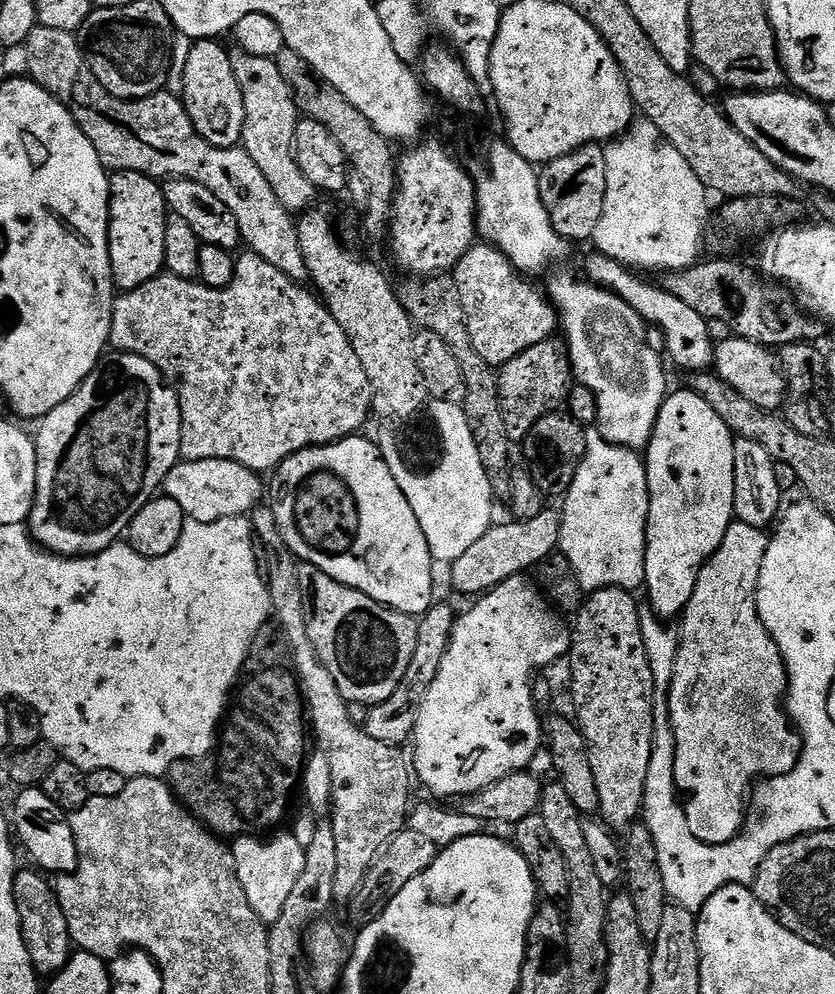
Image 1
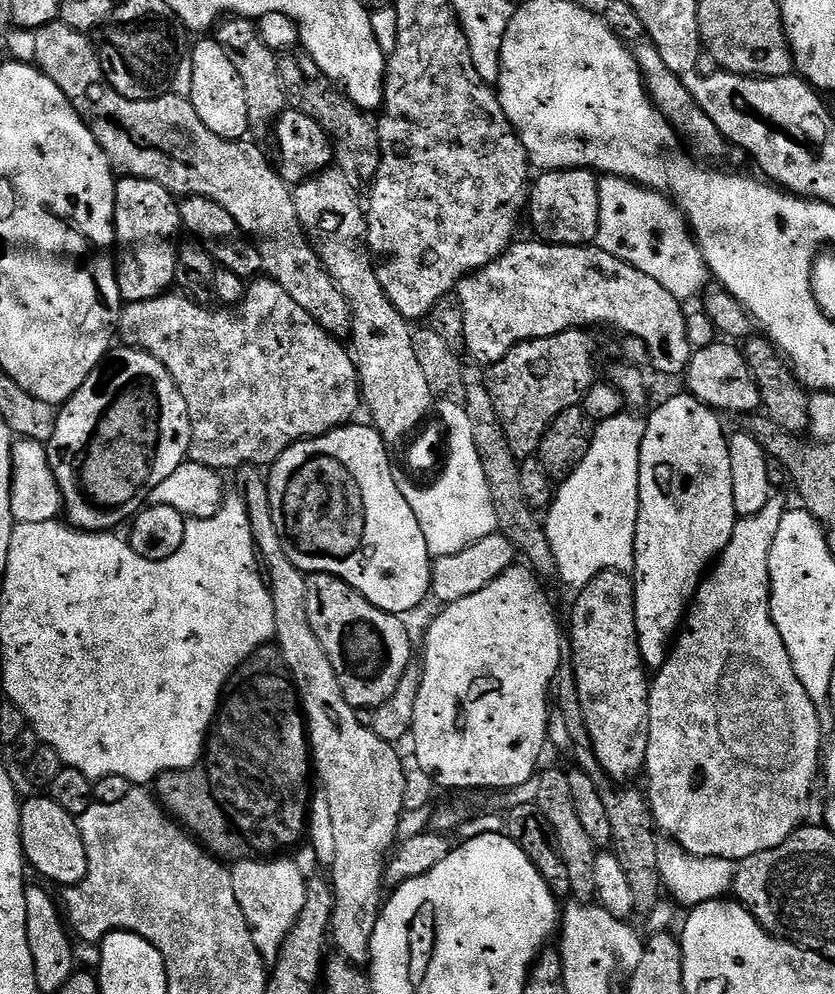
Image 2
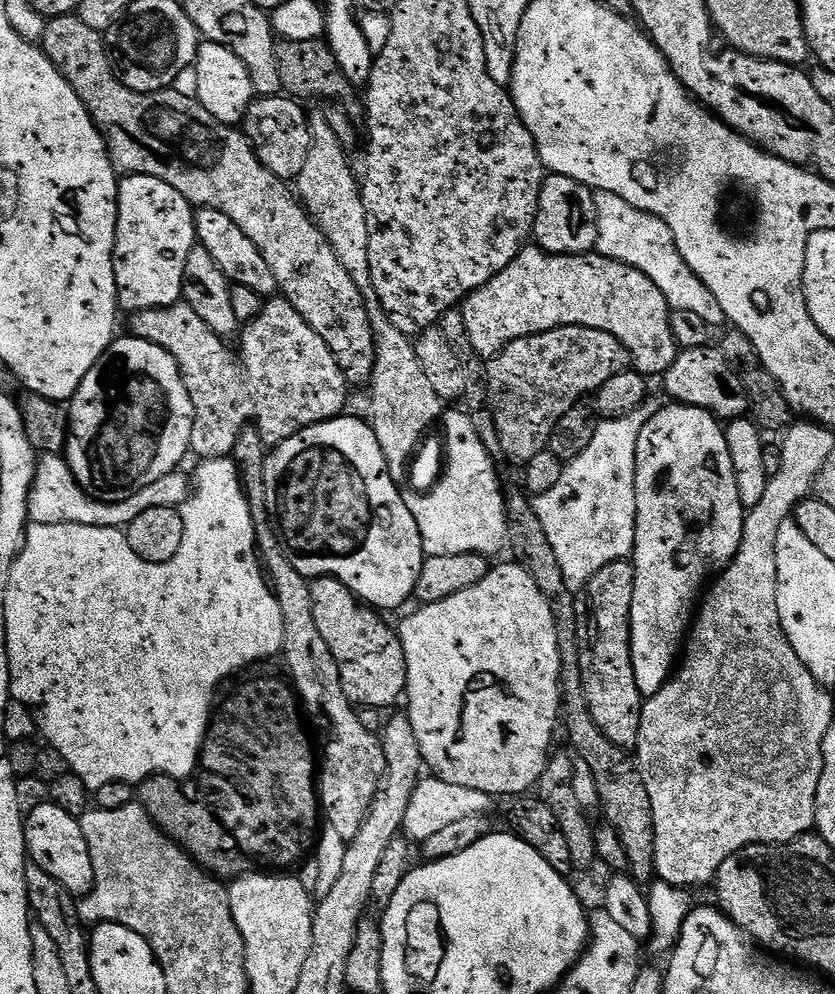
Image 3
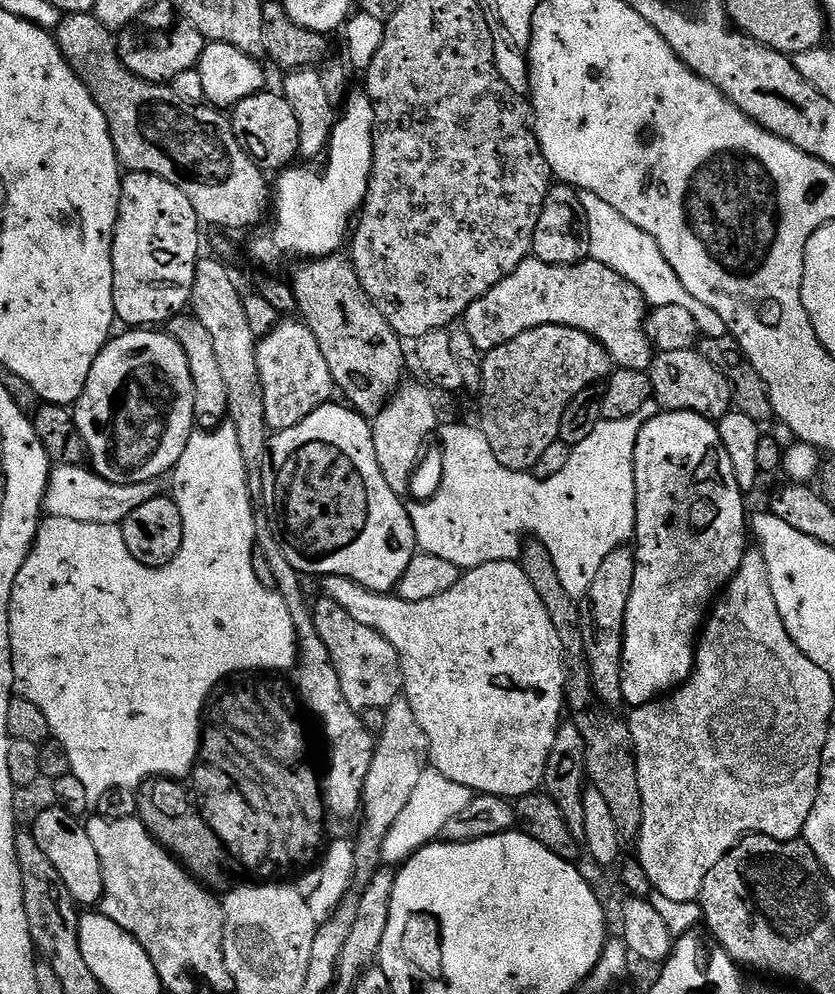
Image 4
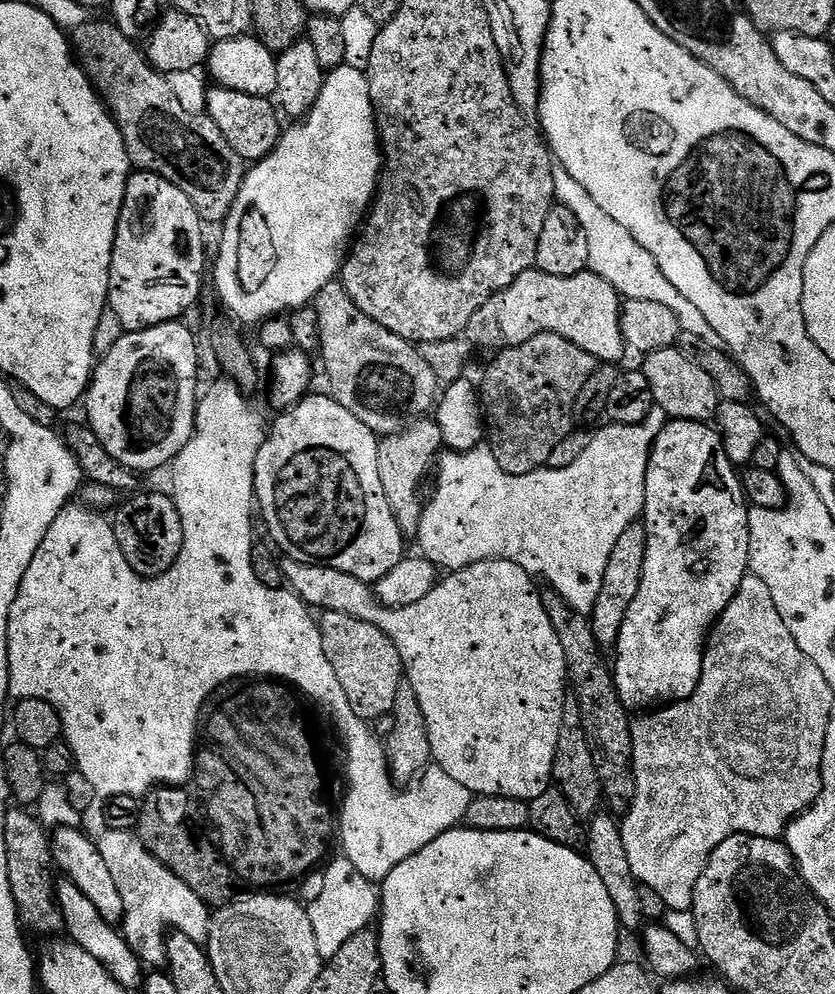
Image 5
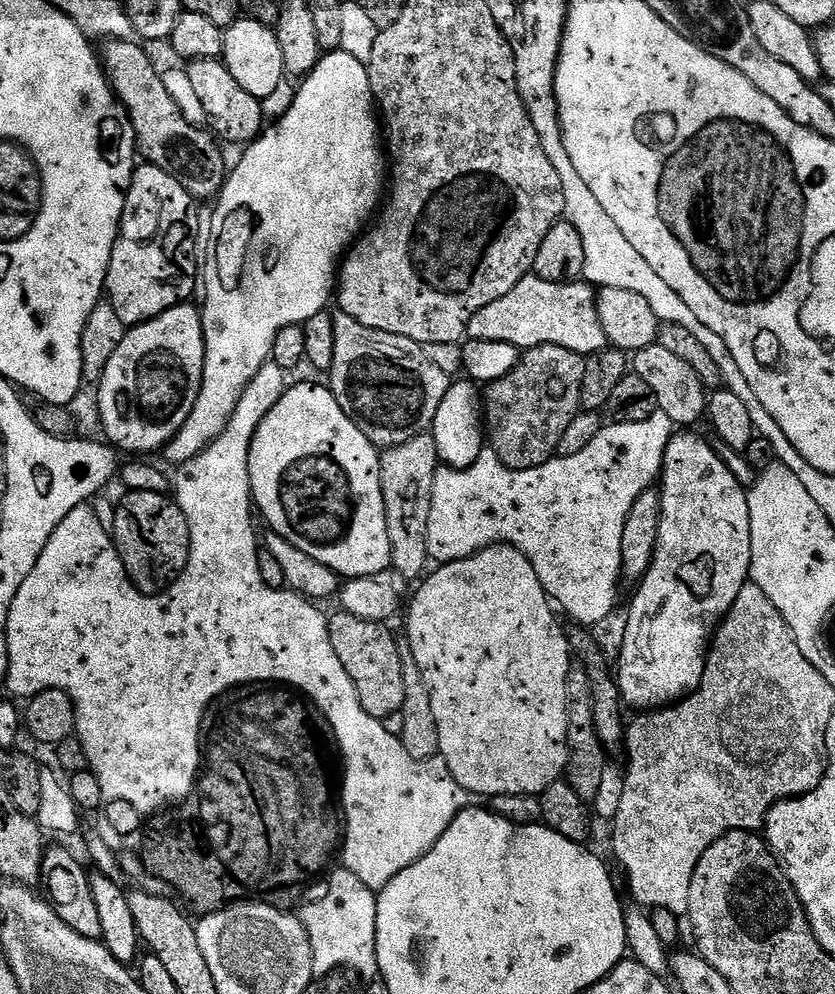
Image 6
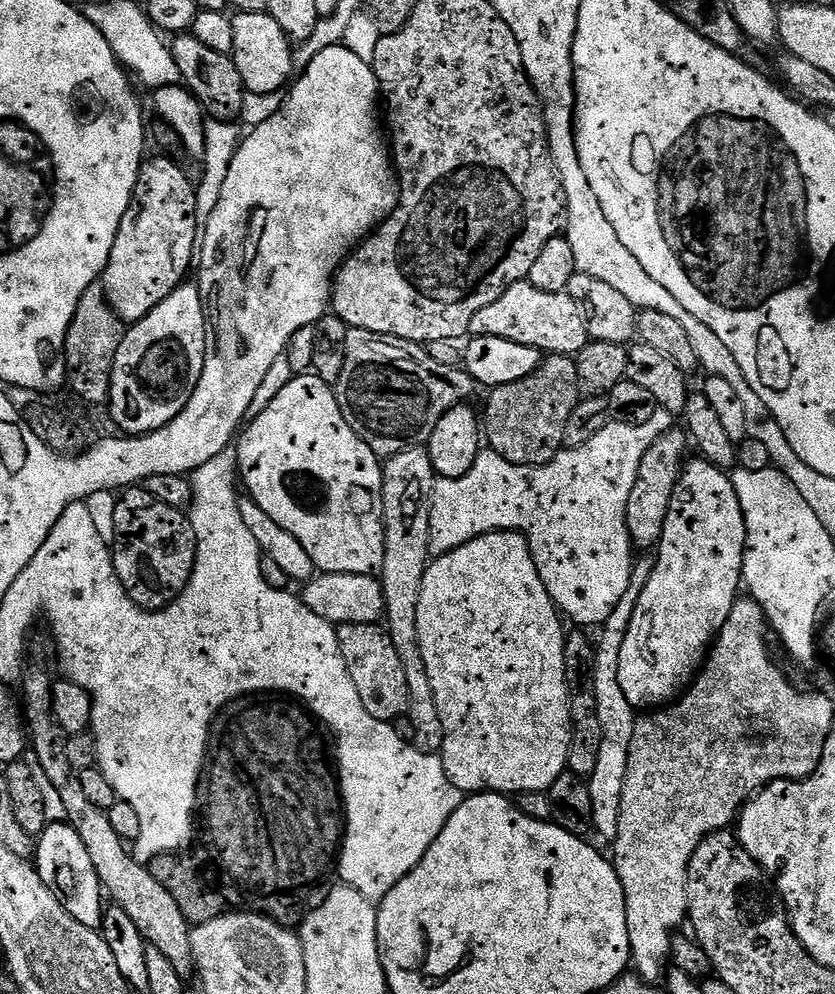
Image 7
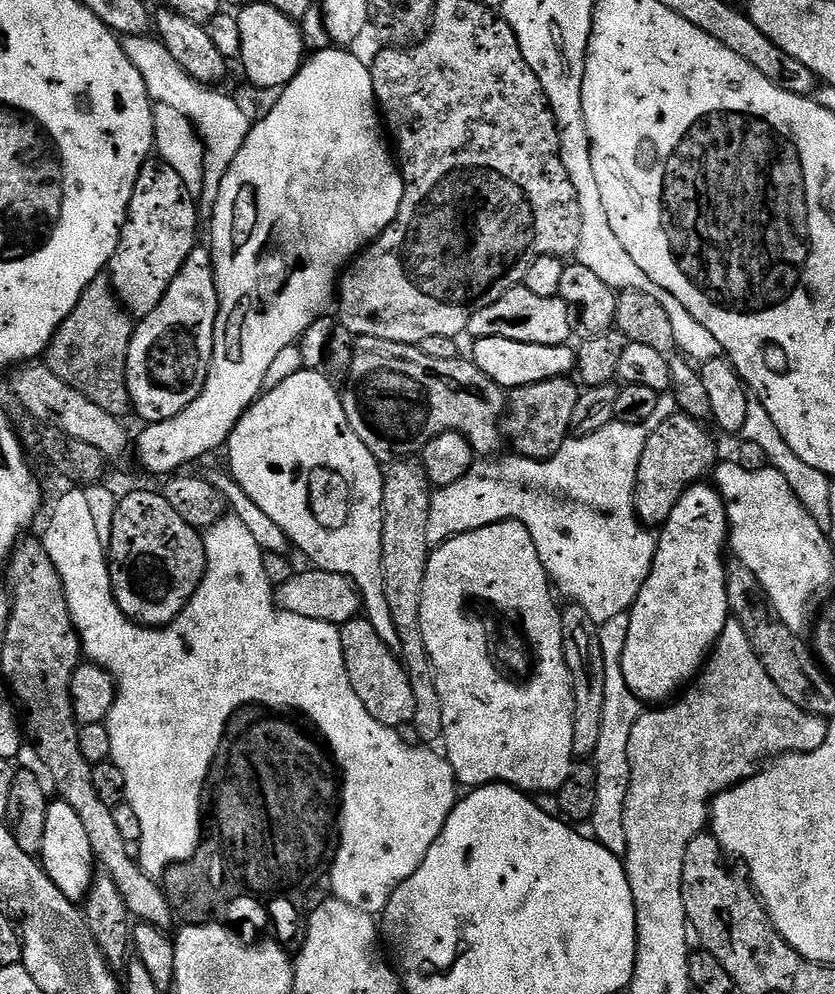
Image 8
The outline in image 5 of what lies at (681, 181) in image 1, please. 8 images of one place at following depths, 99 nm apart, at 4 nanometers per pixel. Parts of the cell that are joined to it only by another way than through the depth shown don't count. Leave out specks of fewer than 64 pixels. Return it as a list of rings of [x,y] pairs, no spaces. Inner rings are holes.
[[[559,166],[554,167],[554,190],[559,207],[570,210],[570,214],[578,218],[586,234],[586,246],[590,246],[588,259],[590,271],[606,278],[606,282],[610,282],[610,286],[614,286],[624,300],[658,302],[661,306],[674,310],[674,314],[678,314],[678,322],[684,332],[695,334],[696,337],[702,338],[702,342],[710,342],[710,346],[724,348],[724,340],[718,338],[718,334],[714,334],[714,326],[710,326],[710,322],[706,322],[706,317],[699,312],[698,306],[694,306],[694,302],[689,302],[670,283],[670,278],[662,274],[650,250],[643,248],[634,238],[634,234],[626,230],[626,226],[618,226],[618,222],[614,222],[614,218],[610,218],[610,214],[606,214],[606,210],[602,210],[602,206],[598,206],[598,202],[594,202],[594,198],[586,194],[586,190],[582,190],[582,186],[578,186],[574,178],[570,178],[567,170]]]

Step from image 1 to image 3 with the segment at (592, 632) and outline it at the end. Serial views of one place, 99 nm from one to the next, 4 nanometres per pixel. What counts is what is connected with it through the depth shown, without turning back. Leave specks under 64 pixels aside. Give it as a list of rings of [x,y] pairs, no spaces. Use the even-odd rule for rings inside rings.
[[[631,559],[610,562],[610,566],[602,566],[602,570],[590,578],[576,602],[580,669],[586,702],[590,706],[590,714],[594,714],[594,722],[598,722],[598,730],[602,730],[610,742],[625,750],[636,747],[646,699],[638,690],[638,682],[634,678],[632,627],[628,621],[635,573]]]

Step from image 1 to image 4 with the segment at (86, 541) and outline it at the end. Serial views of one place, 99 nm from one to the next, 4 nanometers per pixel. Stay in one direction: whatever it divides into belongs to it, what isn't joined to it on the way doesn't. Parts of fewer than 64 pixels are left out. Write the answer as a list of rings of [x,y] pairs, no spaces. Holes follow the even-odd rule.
[[[124,330],[121,336],[113,335],[98,354],[98,358],[94,358],[94,366],[90,366],[86,386],[74,405],[74,415],[80,437],[84,440],[86,456],[90,461],[92,471],[115,484],[137,484],[147,480],[159,481],[159,476],[164,476],[167,472],[171,473],[175,469],[178,458],[182,458],[182,450],[186,450],[186,442],[192,437],[193,431],[197,427],[194,382],[190,378],[190,362],[186,358],[182,346],[164,330]]]

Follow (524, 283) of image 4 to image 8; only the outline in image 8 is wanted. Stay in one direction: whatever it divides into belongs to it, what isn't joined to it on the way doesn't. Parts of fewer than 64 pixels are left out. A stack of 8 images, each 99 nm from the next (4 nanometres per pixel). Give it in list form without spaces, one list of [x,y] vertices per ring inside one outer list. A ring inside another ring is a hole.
[[[523,286],[510,289],[506,294],[502,294],[502,298],[498,298],[498,302],[490,302],[490,306],[482,306],[482,310],[478,310],[478,314],[474,314],[474,318],[470,318],[470,326],[467,332],[472,335],[472,339],[475,341],[482,338],[510,338],[510,342],[526,342],[538,346],[567,345],[569,343],[568,339],[573,339],[574,336],[568,308],[559,298],[555,296],[542,298]]]

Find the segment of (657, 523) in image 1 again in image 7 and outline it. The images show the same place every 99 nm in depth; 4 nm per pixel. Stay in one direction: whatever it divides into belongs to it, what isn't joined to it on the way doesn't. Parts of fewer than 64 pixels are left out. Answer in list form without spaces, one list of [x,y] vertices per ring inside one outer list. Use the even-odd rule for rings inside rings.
[[[692,458],[674,486],[666,526],[658,545],[657,566],[643,591],[634,616],[626,630],[618,661],[618,683],[630,706],[636,710],[656,710],[673,703],[691,685],[699,673],[710,645],[722,630],[734,607],[744,579],[746,518],[732,485],[731,475],[709,460]]]

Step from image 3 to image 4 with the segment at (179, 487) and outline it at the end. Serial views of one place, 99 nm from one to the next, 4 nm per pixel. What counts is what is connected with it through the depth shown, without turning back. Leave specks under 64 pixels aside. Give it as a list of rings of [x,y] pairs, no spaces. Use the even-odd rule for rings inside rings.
[[[56,464],[48,474],[48,489],[44,495],[47,515],[70,518],[74,522],[98,522],[99,524],[123,525],[124,520],[138,506],[150,502],[158,494],[153,481],[137,484],[115,484],[102,478],[84,464]]]

